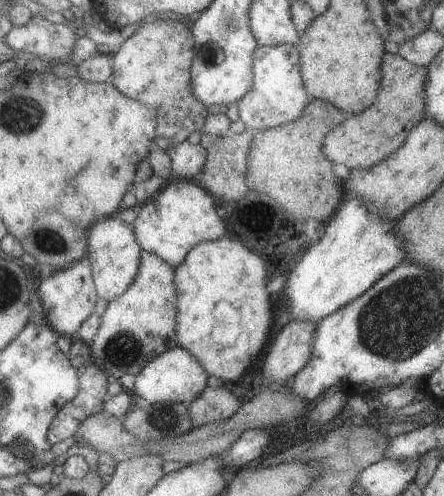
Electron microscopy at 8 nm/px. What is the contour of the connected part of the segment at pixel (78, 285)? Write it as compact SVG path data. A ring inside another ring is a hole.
M85 255L78 262L56 270L54 274L41 281L37 287L37 295L45 311L43 319L50 327L56 333L76 339L76 331L95 312L95 303L100 298L94 284L88 256Z

